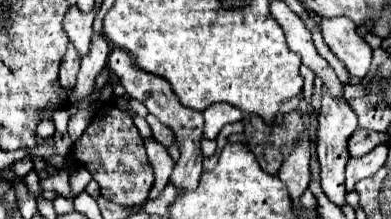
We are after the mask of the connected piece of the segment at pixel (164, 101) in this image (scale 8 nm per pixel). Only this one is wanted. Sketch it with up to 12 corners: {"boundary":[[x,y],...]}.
{"boundary":[[114,48],[108,68],[130,98],[168,124],[180,160],[170,182],[196,188],[202,112],[182,106],[166,80]]}

